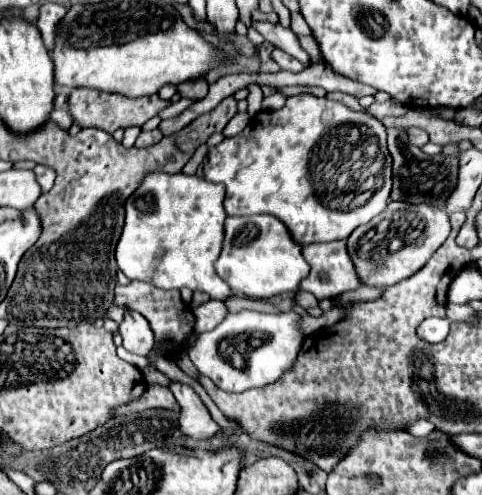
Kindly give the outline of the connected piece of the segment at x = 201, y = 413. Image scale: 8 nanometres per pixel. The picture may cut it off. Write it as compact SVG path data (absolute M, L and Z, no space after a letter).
M172 383L170 391L174 393L178 405L180 405L180 417L178 425L182 435L192 437L192 439L210 439L216 437L220 431L220 425L212 419L208 407L202 403L198 393L180 383Z

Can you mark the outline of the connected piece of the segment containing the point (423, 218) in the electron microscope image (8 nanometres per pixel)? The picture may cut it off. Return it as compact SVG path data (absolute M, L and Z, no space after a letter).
M392 201L380 217L374 217L368 225L362 225L348 237L348 255L352 257L358 277L364 285L390 287L410 275L414 275L430 255L444 243L450 233L448 215L432 205L410 205Z

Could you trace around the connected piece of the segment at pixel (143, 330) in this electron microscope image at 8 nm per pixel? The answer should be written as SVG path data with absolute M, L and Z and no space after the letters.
M126 309L124 321L120 323L120 335L124 339L124 347L138 355L148 355L154 345L154 333L144 319L144 315L136 313L134 309Z

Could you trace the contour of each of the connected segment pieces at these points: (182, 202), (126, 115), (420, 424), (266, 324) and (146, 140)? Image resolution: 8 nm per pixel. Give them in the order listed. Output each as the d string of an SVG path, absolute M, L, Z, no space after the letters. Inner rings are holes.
M150 173L142 185L128 197L126 201L126 223L122 229L122 237L116 247L118 267L124 271L128 279L138 279L158 289L182 289L188 287L192 291L204 291L212 299L226 301L234 297L230 287L216 275L214 263L222 251L224 239L224 219L226 211L222 207L224 187L208 183L196 175L168 175L168 173Z
M72 89L70 97L68 97L68 111L70 117L74 119L76 125L80 127L96 127L102 129L106 133L114 133L116 129L126 129L132 125L144 125L148 119L152 119L160 109L164 109L166 105L170 105L170 101L160 99L158 93L154 93L152 97L124 97L124 95L116 95L116 93L102 93L96 89Z
M414 421L410 427L408 427L408 433L412 433L414 437L418 437L418 435L428 435L428 433L432 433L434 431L434 427L432 427L432 423L428 423L428 421Z
M294 311L228 313L228 317L216 329L208 333L200 333L196 337L194 345L188 349L188 357L202 375L210 377L216 387L228 393L240 393L240 391L272 385L298 359L298 353L306 337L300 323L302 317ZM224 355L236 355L236 367L232 367Z
M154 129L154 131L142 131L136 139L136 147L150 147L154 143L158 143L162 139L162 133L160 129Z

